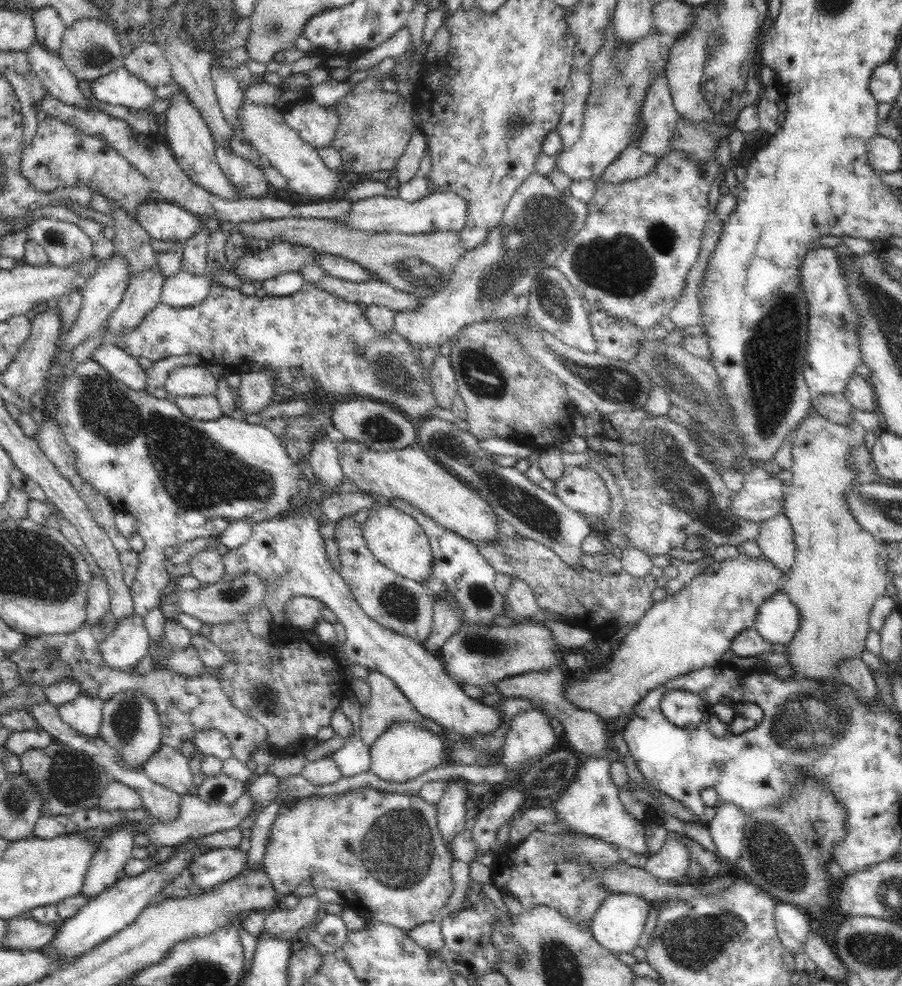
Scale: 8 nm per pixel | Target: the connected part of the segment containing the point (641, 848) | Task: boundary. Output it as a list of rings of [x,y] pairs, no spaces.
[[[608,755],[584,757],[574,773],[574,778],[567,784],[558,800],[552,802],[551,808],[557,814],[560,824],[568,826],[572,831],[598,837],[638,855],[646,853],[650,856],[644,834],[645,823],[634,818],[622,805],[618,796],[620,788],[610,775],[610,764]]]

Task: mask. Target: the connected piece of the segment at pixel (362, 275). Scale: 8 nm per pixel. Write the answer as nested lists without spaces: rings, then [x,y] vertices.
[[[317,252],[316,264],[325,274],[352,282],[366,282],[372,279],[372,272],[362,265],[339,255]]]

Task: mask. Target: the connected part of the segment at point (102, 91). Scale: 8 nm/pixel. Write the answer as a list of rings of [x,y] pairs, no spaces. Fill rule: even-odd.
[[[123,65],[91,81],[92,94],[106,104],[122,104],[135,111],[146,110],[158,100],[153,88]]]

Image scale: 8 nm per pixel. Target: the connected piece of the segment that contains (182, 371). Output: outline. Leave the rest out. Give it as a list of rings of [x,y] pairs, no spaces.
[[[206,365],[177,366],[168,373],[163,388],[174,396],[214,396],[216,382]]]

